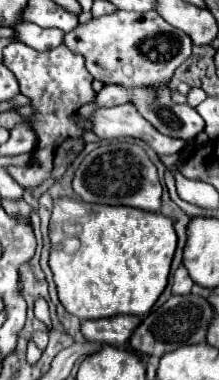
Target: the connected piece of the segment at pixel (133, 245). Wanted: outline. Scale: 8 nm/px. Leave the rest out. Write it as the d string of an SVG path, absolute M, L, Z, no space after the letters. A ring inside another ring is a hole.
M55 199L51 225L49 267L63 307L79 319L103 319L113 315L143 315L167 287L171 259L177 247L173 221L161 213L149 213L129 206L95 205L79 199Z

